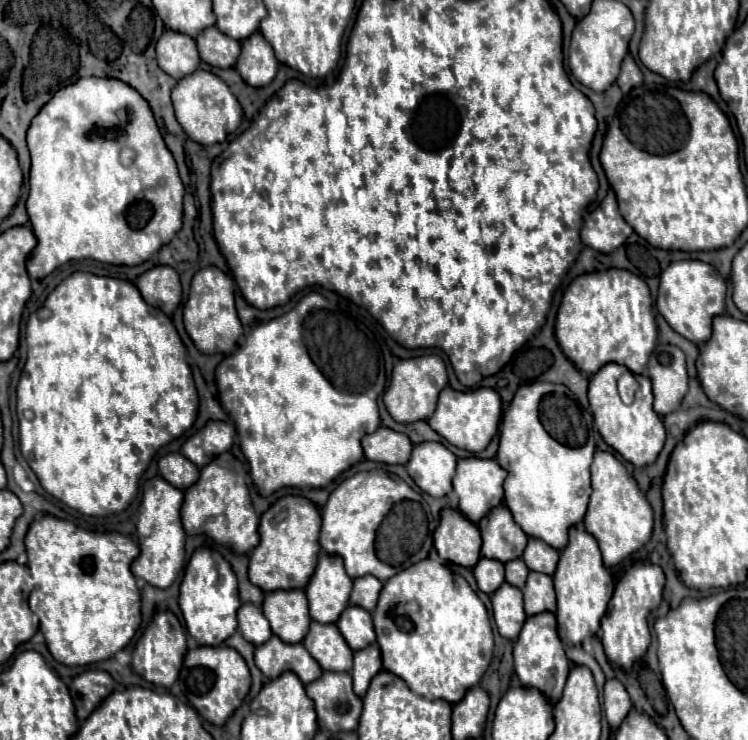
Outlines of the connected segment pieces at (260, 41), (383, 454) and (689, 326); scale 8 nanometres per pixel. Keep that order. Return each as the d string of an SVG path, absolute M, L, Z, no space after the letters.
M254 32L250 38L242 40L242 54L236 62L236 70L254 88L262 88L274 80L278 60L272 46L260 32Z
M380 426L376 432L362 438L362 448L368 460L382 464L406 464L410 460L412 442L406 434Z
M682 260L672 262L662 272L656 308L674 332L678 332L680 336L684 336L694 344L700 344L706 342L712 334L712 318L724 314L726 310L724 298L726 298L726 282L710 264L698 260Z

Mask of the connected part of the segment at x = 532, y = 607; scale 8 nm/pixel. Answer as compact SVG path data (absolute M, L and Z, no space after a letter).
M530 572L522 592L524 592L524 610L528 616L534 616L534 614L540 614L546 610L550 610L550 612L556 610L554 586L552 586L552 578L548 574Z

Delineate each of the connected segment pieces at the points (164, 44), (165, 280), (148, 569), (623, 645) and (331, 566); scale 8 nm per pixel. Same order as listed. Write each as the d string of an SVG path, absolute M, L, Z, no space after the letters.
M166 30L158 40L156 56L158 66L176 80L192 74L200 64L196 42L190 36L172 30Z
M154 266L136 280L136 286L146 304L164 312L166 316L170 316L182 300L180 278L170 266Z
M162 476L146 480L142 486L142 504L138 518L138 544L140 556L132 562L134 576L146 580L156 588L168 588L180 570L184 568L184 528L180 522L180 506L184 502L184 494L170 486Z
M634 564L626 574L620 578L614 590L614 612L612 612L612 600L608 614L602 618L600 626L600 642L604 646L604 652L610 662L618 664L624 670L632 670L632 666L642 660L650 646L650 628L648 628L648 614L660 606L662 602L662 590L664 590L664 572L656 564Z
M322 552L318 566L306 586L310 616L316 622L336 622L338 614L348 606L352 578L344 570L344 562L336 554Z

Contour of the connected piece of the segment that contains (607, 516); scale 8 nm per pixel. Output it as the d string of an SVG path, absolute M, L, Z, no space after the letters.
M596 452L590 466L592 472L592 494L588 512L584 516L586 530L596 538L604 566L616 566L626 556L640 550L652 534L652 508L646 496L640 492L636 480L626 472L624 464L618 462L610 452Z

